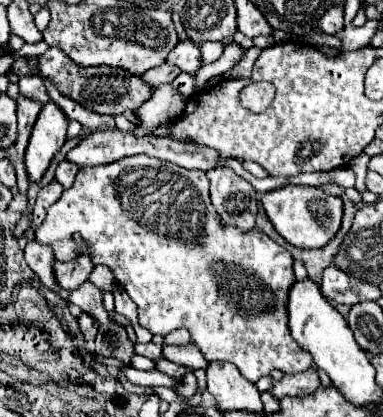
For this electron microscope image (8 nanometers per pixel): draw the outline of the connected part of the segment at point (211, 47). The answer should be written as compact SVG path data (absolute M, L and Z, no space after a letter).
M207 42L207 44L201 44L201 56L203 56L201 64L205 66L205 64L215 62L215 60L221 56L223 48L225 48L225 46L223 46L221 42Z

